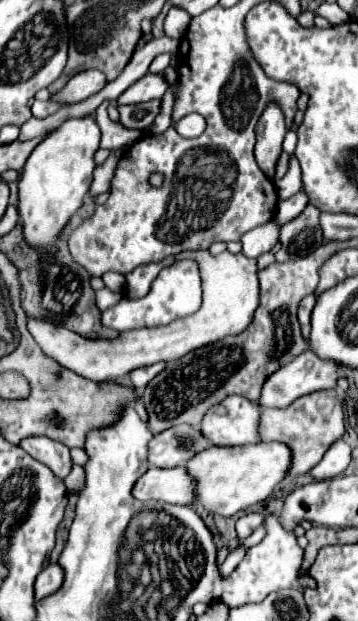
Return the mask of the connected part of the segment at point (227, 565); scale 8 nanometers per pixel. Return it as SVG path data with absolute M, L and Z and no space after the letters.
M244 548L234 550L234 552L224 560L224 564L220 566L220 574L222 574L222 576L230 576L230 572L232 572L240 562L242 562L244 554L246 554L246 550L244 550Z

